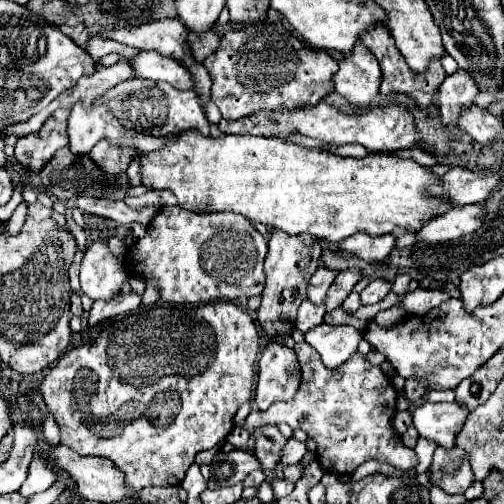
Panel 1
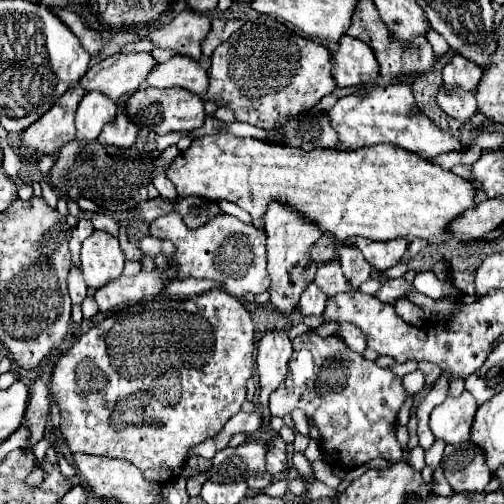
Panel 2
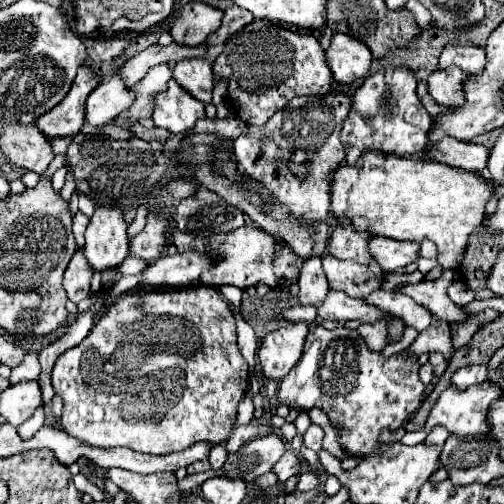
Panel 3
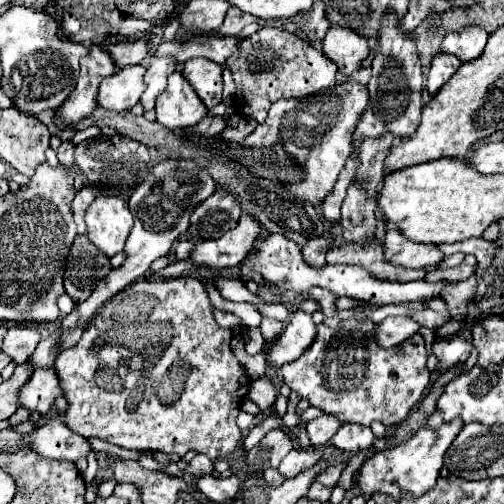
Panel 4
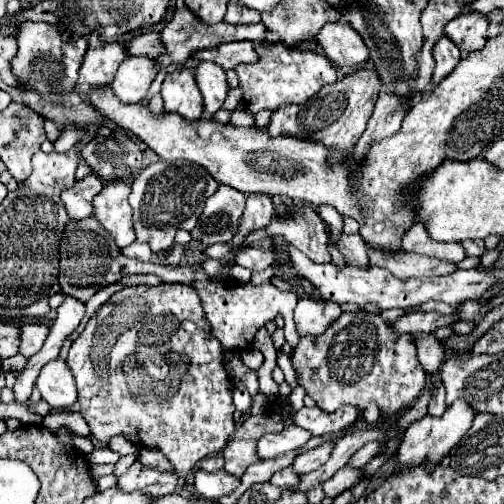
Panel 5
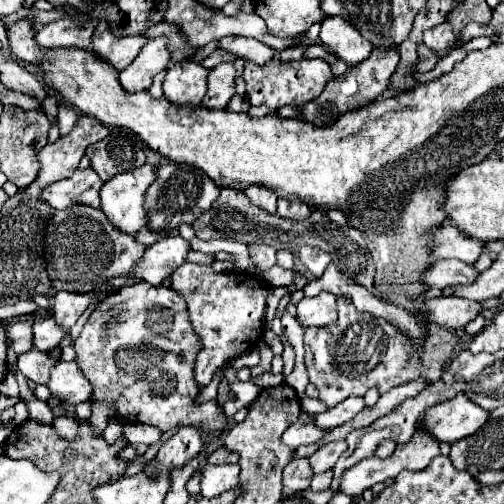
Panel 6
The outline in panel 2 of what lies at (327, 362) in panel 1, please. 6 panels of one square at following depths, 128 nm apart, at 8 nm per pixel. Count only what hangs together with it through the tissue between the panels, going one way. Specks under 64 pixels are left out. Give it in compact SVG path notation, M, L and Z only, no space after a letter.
M342 322L336 336L340 336L340 340L346 344L346 348L350 348L354 352L364 352L364 348L366 348L364 334L360 332L360 328L354 328L354 324Z

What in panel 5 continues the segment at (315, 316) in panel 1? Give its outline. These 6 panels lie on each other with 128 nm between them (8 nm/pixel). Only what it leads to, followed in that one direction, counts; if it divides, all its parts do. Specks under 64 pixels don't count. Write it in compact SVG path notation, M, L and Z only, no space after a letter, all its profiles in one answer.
M300 204L292 218L274 218L264 229L255 230L246 237L245 246L260 245L265 236L282 236L302 250L312 262L330 262L326 224L310 204Z

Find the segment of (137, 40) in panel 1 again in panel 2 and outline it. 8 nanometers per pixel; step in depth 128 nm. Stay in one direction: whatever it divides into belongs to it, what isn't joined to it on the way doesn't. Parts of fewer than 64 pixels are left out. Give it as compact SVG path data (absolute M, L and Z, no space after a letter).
M186 8L170 24L150 30L146 40L150 40L158 48L170 48L176 54L200 60L200 42L208 34L208 30L210 16L192 16L192 12L188 12Z

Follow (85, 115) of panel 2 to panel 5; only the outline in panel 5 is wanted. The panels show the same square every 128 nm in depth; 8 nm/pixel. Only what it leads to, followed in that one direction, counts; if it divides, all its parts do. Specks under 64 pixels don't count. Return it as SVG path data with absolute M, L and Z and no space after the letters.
M130 56L120 64L110 88L114 96L124 104L136 104L146 96L148 86L156 76L152 76L152 60L144 56Z

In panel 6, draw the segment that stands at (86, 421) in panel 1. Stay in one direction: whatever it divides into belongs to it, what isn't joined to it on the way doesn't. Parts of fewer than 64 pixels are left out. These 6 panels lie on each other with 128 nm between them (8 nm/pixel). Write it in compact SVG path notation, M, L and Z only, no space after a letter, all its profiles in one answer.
M148 282L122 288L98 304L74 348L74 362L92 386L88 424L96 432L104 432L110 420L148 424L160 432L194 426L202 430L202 444L208 446L228 426L218 400L196 402L202 386L196 382L194 366L202 340L192 326L180 292Z

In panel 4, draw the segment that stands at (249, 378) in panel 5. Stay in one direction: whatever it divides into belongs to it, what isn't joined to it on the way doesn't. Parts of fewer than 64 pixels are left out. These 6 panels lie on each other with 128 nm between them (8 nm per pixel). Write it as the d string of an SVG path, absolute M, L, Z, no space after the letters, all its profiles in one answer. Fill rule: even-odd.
M263 317L259 326L265 343L270 343L282 332L282 323L275 319ZM238 336L232 339L231 346L236 358L240 364L242 364L243 368L246 368L245 370L249 378L254 381L259 377L263 377L265 375L265 368L267 367L266 355L263 354L265 353L264 351L261 351L255 356L250 356L246 354L247 352L244 345L244 341Z

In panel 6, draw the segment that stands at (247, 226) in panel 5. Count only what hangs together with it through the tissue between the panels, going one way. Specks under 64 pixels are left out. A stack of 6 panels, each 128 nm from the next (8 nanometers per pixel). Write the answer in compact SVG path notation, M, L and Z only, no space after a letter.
M248 188L246 196L250 198L252 204L260 206L262 210L266 210L270 214L276 212L276 200L278 200L278 196L274 192L268 192L268 188Z

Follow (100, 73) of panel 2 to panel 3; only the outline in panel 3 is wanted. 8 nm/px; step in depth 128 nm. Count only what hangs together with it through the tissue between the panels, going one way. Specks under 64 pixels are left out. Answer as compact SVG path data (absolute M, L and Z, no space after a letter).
M170 44L170 46L150 46L142 52L138 52L136 56L128 58L120 68L118 68L118 76L122 78L122 82L132 88L136 82L140 82L146 72L152 66L158 64L176 64L184 58L202 58L206 54L206 46L202 44L200 48L184 48L180 44Z

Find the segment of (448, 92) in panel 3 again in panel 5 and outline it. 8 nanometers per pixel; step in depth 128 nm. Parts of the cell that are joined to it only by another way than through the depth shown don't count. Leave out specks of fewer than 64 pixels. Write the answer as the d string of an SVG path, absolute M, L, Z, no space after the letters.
M442 36L436 42L436 48L434 48L434 60L436 60L436 66L434 66L432 82L440 84L458 66L458 62L460 62L460 50L456 48L456 44L452 44L452 40L448 40L446 36Z

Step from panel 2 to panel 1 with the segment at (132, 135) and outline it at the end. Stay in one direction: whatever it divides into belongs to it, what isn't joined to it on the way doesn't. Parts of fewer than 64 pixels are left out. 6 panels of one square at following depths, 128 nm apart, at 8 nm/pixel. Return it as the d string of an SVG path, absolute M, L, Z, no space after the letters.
M102 140L100 144L96 144L96 148L92 148L90 158L100 172L110 176L120 176L132 162L132 154L134 148L112 148L108 142Z

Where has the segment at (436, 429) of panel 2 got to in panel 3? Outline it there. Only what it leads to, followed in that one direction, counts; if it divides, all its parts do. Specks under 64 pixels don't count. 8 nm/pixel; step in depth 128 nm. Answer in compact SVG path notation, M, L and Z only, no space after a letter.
M488 382L484 384L478 384L478 386L468 386L466 390L458 390L454 384L450 388L446 388L440 398L436 400L430 416L428 416L428 422L425 426L416 432L406 432L406 434L400 440L400 443L407 446L414 446L422 443L430 430L434 426L444 426L450 434L458 436L458 438L466 438L466 436L476 436L476 434L486 434L488 432L488 424L484 424L486 420L486 412L490 408L490 402L500 398L500 390L498 388L490 388Z

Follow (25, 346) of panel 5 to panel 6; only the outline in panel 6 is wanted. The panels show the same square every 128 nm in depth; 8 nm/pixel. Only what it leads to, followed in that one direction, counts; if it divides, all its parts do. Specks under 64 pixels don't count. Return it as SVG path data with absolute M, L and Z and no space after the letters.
M40 318L34 322L32 326L32 348L34 350L42 350L48 352L48 348L54 348L56 344L60 344L62 336L66 332L60 332L60 328L56 328L54 318Z

